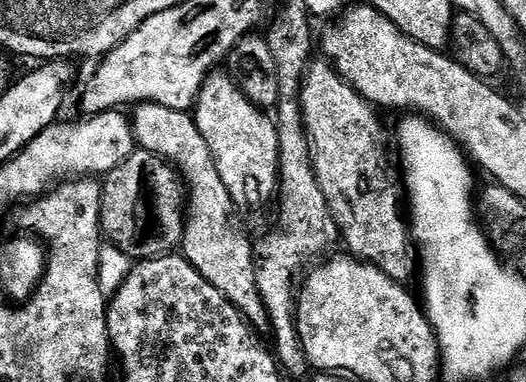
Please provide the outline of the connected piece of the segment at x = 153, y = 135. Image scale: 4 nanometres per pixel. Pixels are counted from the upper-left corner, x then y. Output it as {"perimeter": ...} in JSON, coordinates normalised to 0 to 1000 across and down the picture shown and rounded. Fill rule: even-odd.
{"perimeter":[[[268,270],[251,288],[253,353],[278,401],[314,414],[356,487],[352,613],[344,618],[342,660],[352,681],[422,767],[475,843],[504,840],[508,804],[489,757],[489,683],[485,641],[451,592],[447,539],[413,445],[394,364],[378,343],[375,319],[357,293],[342,296],[308,275]]]}

